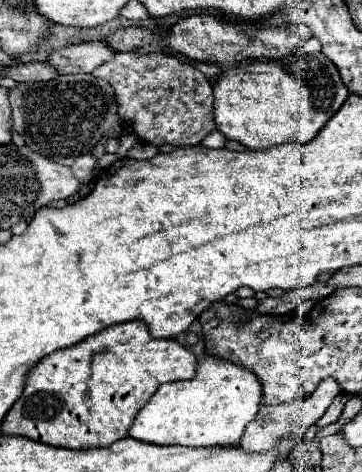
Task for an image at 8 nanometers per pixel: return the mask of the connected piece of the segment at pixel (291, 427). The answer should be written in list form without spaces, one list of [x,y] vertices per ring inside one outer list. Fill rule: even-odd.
[[[325,379],[319,383],[319,387],[315,389],[313,395],[309,395],[303,401],[293,401],[293,403],[283,403],[283,405],[263,405],[257,413],[257,417],[245,427],[245,433],[241,437],[239,447],[247,449],[247,451],[271,451],[279,441],[283,441],[285,437],[295,437],[297,441],[303,439],[303,435],[307,433],[307,429],[311,425],[315,425],[319,421],[319,417],[323,417],[323,413],[327,411],[327,407],[331,405],[331,401],[339,395],[339,385],[335,379]]]

